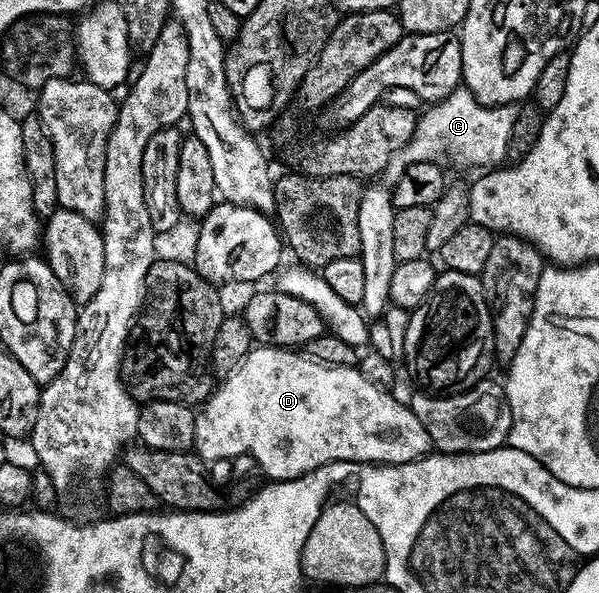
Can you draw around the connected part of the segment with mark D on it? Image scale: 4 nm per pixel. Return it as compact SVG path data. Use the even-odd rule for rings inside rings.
M256 346L244 357L244 361L239 364L233 372L227 373L223 377L220 389L213 391L208 399L203 401L202 407L196 412L196 442L194 451L201 460L213 462L212 460L228 460L231 456L253 456L260 463L262 471L268 475L269 481L293 480L302 474L312 472L318 466L338 462L339 460L349 460L359 464L405 464L411 460L419 460L420 457L429 455L432 448L432 440L426 434L426 426L418 422L418 418L412 413L411 407L400 400L395 400L391 396L387 387L380 387L372 380L360 372L359 367L343 368L342 366L330 366L323 364L320 360L314 360L311 356L300 350L290 348L274 348L271 346Z

